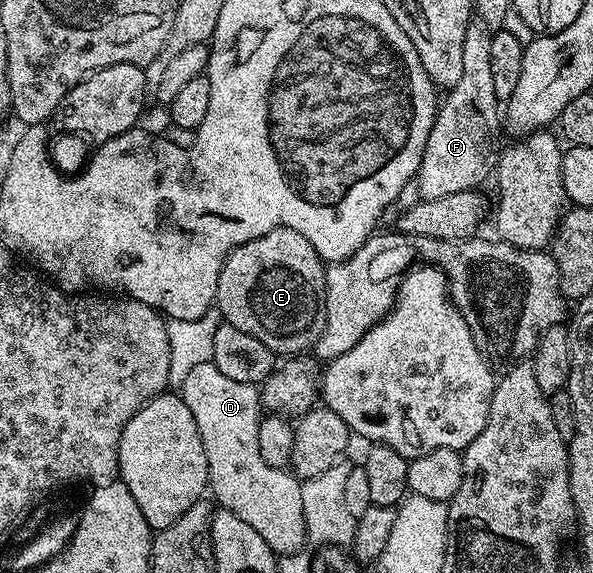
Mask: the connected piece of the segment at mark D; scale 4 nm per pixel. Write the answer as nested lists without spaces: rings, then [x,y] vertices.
[[[200,363],[200,367],[195,367],[188,379],[184,379],[180,396],[184,403],[188,403],[188,411],[192,411],[196,427],[200,427],[200,439],[204,439],[204,455],[208,455],[210,476],[208,489],[211,494],[214,492],[213,500],[236,515],[236,519],[244,519],[244,523],[253,527],[276,555],[303,552],[307,539],[306,520],[302,514],[302,481],[286,469],[268,467],[260,456],[258,436],[264,410],[259,386],[236,383],[236,379],[228,379],[228,375],[223,375],[213,363]]]

